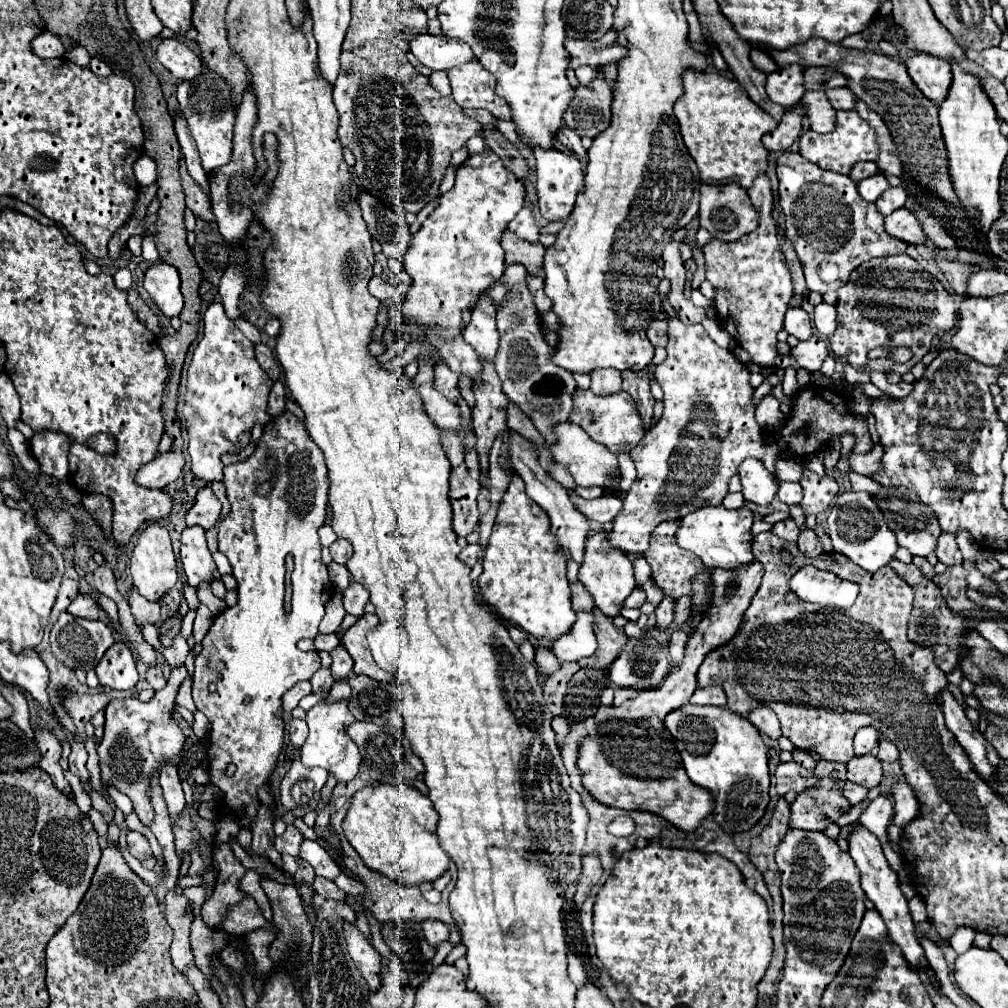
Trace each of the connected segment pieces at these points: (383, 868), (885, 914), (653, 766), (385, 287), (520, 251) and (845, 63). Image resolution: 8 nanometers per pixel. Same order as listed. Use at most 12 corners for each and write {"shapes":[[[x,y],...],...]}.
{"shapes":[[[370,785],[344,835],[364,865],[402,887],[450,865],[432,801]],[[860,823],[848,853],[862,889],[914,971],[928,967],[898,875]],[[658,717],[608,719],[576,767],[598,803],[684,833],[712,813]],[[380,277],[370,279],[368,291],[386,301],[396,293],[390,283]],[[504,231],[506,265],[520,263],[530,275],[542,271],[542,243]],[[824,39],[764,49],[780,69],[832,67],[886,121],[918,183],[962,209],[938,107],[906,65]]]}

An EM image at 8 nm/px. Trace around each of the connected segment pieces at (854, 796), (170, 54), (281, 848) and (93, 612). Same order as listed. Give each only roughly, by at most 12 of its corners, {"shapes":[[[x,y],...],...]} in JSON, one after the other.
{"shapes":[[[846,781],[842,785],[844,797],[852,805],[864,801],[868,791]],[[164,39],[158,61],[182,81],[202,73],[200,57],[178,39]],[[290,825],[274,845],[278,853],[296,857],[300,851],[302,833]],[[78,595],[66,609],[74,617],[98,619],[92,597]]]}

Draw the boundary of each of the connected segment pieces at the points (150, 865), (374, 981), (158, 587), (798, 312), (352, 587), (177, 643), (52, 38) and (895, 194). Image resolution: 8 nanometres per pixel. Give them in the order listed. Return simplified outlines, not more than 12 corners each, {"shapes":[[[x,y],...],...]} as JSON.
{"shapes":[[[128,831],[128,851],[146,867],[156,859],[142,833]],[[344,923],[344,939],[370,991],[380,987],[380,955]],[[150,523],[132,559],[132,585],[160,601],[178,581],[168,529]],[[788,309],[784,329],[806,341],[812,321],[804,309]],[[350,583],[344,595],[346,613],[360,617],[368,591]],[[180,633],[164,651],[168,665],[184,665],[190,647]],[[50,31],[32,41],[32,51],[40,57],[64,57],[66,47]],[[890,187],[876,199],[882,215],[904,207],[904,187]]]}

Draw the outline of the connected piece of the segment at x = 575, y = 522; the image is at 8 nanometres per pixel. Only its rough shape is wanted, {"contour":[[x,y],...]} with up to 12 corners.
{"contour":[[510,431],[508,455],[526,495],[548,513],[562,553],[584,557],[590,521]]}

